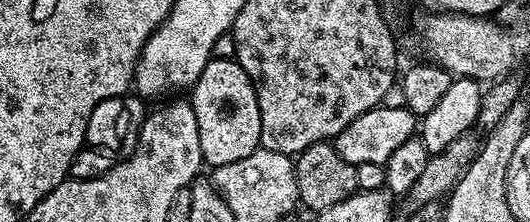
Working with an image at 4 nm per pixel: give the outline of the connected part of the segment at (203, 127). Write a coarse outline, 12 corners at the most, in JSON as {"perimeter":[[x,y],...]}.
{"perimeter":[[209,59],[190,88],[204,162],[260,147],[256,86],[235,59]]}

